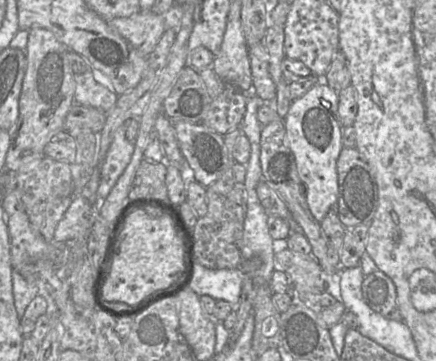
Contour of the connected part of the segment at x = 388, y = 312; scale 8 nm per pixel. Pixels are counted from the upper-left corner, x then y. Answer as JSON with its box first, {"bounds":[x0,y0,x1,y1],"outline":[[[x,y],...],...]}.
{"bounds":[362,270,402,321],"outline":[[[377,270],[364,276],[362,296],[374,312],[390,320],[402,321],[395,284],[384,272]]]}

